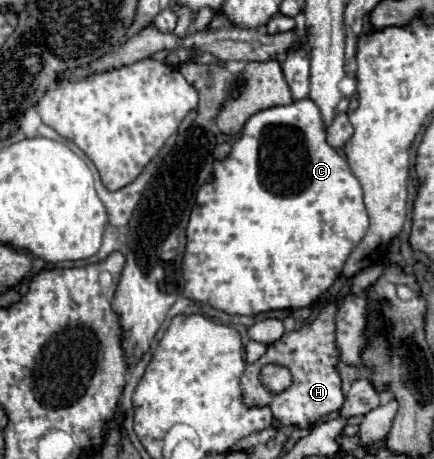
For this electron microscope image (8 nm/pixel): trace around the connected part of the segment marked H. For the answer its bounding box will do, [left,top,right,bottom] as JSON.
[242,302,344,428]

